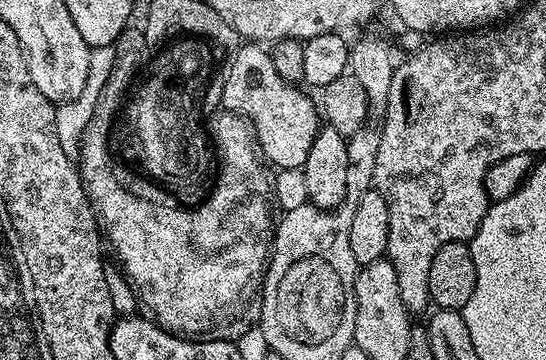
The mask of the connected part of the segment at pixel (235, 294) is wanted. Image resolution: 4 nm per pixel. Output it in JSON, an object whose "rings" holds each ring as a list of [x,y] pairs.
{"rings":[[[136,25],[126,27],[125,34],[118,38],[121,40],[121,47],[125,47],[125,51],[121,51],[121,71],[111,73],[97,99],[95,113],[91,113],[91,121],[87,121],[79,160],[81,184],[86,197],[93,204],[98,220],[109,229],[107,237],[108,240],[110,237],[117,253],[116,260],[125,272],[126,279],[132,284],[140,304],[147,311],[155,309],[159,313],[159,319],[169,327],[211,329],[225,325],[227,321],[237,317],[255,289],[263,289],[275,229],[273,220],[271,221],[274,202],[271,175],[270,172],[265,172],[266,164],[259,154],[253,122],[243,115],[224,109],[217,111],[219,121],[214,130],[223,161],[221,187],[217,187],[217,195],[213,195],[209,203],[201,199],[201,207],[194,207],[187,199],[161,199],[161,195],[157,195],[157,191],[149,191],[145,183],[137,183],[137,179],[129,179],[129,175],[121,175],[121,171],[113,171],[113,167],[109,167],[109,159],[105,159],[105,130],[109,128],[115,98],[121,95],[122,89],[129,89],[133,83],[129,78],[129,63],[133,63],[133,43],[141,43],[144,38],[144,30]]]}

